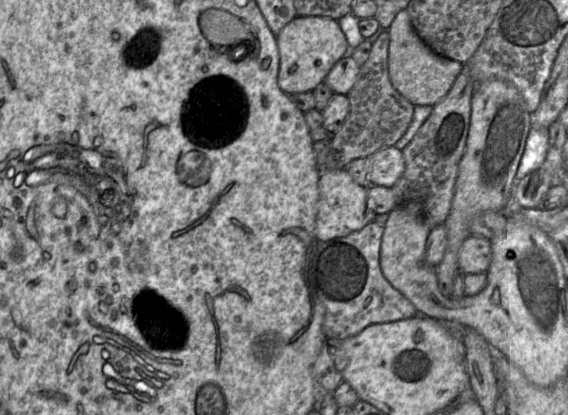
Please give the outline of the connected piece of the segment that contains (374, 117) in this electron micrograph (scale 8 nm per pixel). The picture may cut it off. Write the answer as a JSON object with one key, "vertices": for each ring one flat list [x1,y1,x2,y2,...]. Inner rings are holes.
{"vertices":[[383,30,372,44,367,61,360,66,357,80,347,97,350,110,341,127,332,134,331,150,322,170,344,169,351,161,369,157,375,152,395,146,404,135,413,117,414,105,405,99,392,85,388,72,390,35]]}

